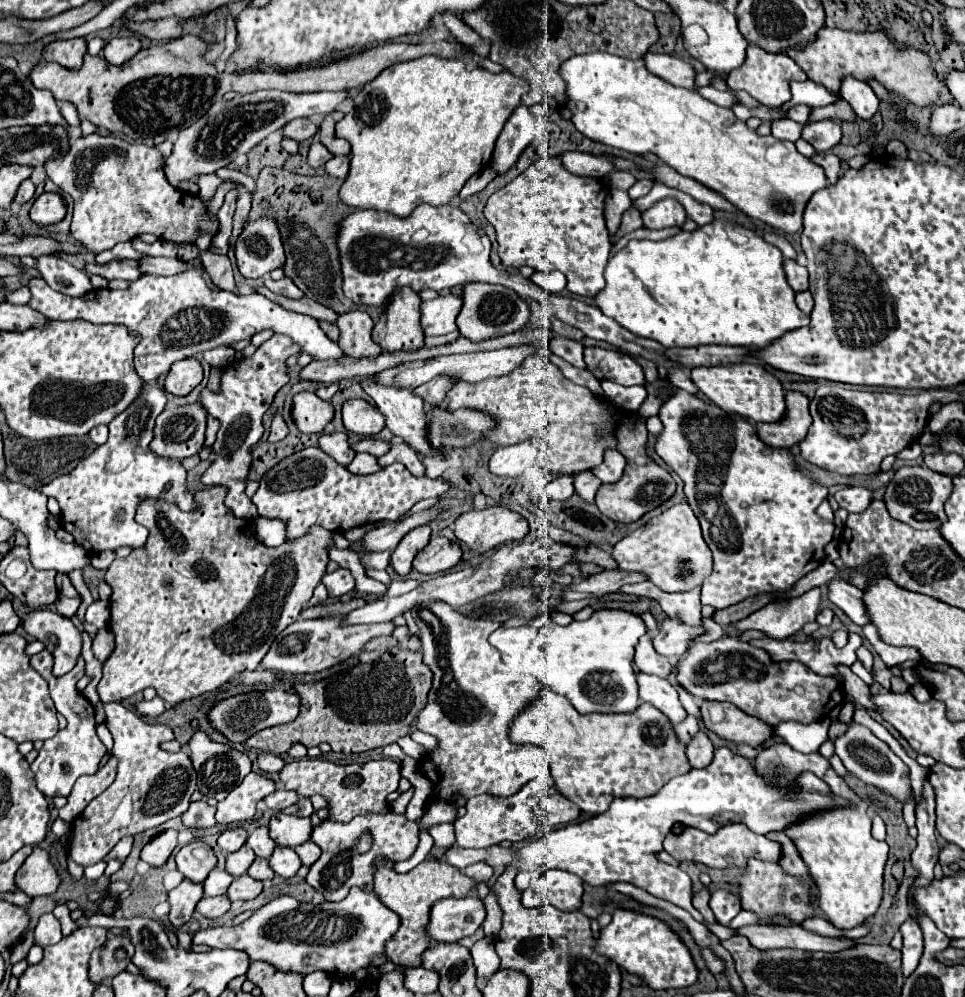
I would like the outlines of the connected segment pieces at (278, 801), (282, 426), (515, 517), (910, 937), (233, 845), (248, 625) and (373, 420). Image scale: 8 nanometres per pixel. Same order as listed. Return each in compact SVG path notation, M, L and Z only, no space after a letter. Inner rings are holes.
M275 790L273 794L269 794L269 796L265 796L263 798L263 802L271 808L271 810L283 810L283 808L287 808L287 806L291 806L291 804L295 804L297 802L297 792L293 792L293 790Z
M277 414L277 416L273 418L273 424L271 424L269 442L279 442L279 440L283 440L287 434L289 434L289 428L287 428L287 424L285 424L283 416L281 416L281 414Z
M503 506L463 512L455 520L455 536L473 552L485 554L507 542L523 540L529 532L527 520Z
M905 920L901 924L901 934L903 934L903 976L909 978L923 954L923 932L915 920Z
M229 828L229 830L221 832L217 842L219 842L219 846L225 852L235 852L235 850L239 850L245 844L245 840L247 840L247 830L243 830L243 828Z
M215 486L215 488L209 488L209 490L197 492L195 500L201 504L201 508L195 510L195 512L183 512L183 510L177 508L177 504L171 504L167 500L151 500L151 498L147 498L147 500L143 500L139 504L135 520L149 530L147 544L145 544L145 548L139 548L139 550L131 552L127 558L115 560L111 564L111 568L107 570L107 574L105 574L105 582L113 588L109 628L115 634L115 650L109 656L109 660L103 664L103 678L101 678L99 686L97 686L99 696L101 696L103 702L121 702L121 700L133 696L135 692L145 690L147 686L153 686L157 690L157 694L167 704L177 704L179 700L183 702L183 700L195 698L195 696L199 696L203 692L211 692L211 690L221 688L223 684L227 684L227 680L231 680L231 676L237 676L239 672L245 672L245 670L255 670L261 664L267 648L271 648L273 640L279 636L279 632L283 632L289 624L293 624L299 618L303 606L313 596L315 586L321 582L321 578L323 578L323 574L327 570L327 562L329 562L327 546L333 544L333 540L331 540L333 532L327 532L325 528L315 526L301 540L285 542L285 544L281 544L277 548L267 548L249 530L249 524L251 524L249 520L241 520L241 518L229 516L227 506L223 504L225 496L227 496L227 488L223 488L223 486Z
M355 398L343 404L343 424L349 432L359 436L375 436L383 430L385 420L375 404Z

